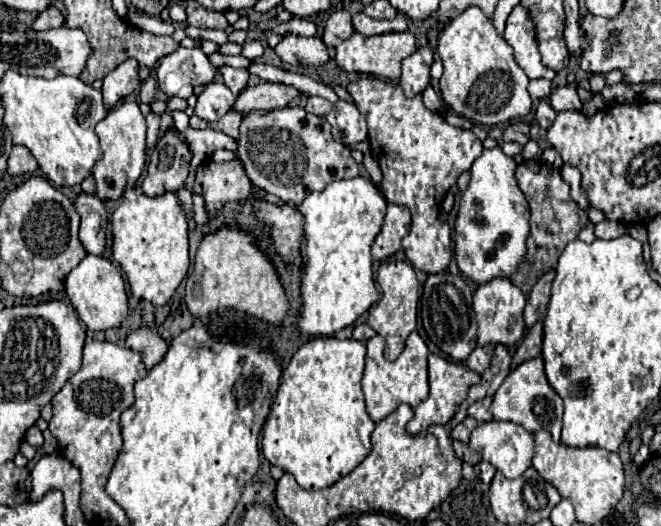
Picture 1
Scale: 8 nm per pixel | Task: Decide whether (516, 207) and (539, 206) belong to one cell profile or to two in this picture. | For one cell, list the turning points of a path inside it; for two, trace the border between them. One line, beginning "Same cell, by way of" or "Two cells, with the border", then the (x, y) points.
Two cells, with the border (509, 278), (518, 269), (522, 258), (525, 256), (526, 240), (529, 234), (530, 207), (515, 177), (517, 165)

